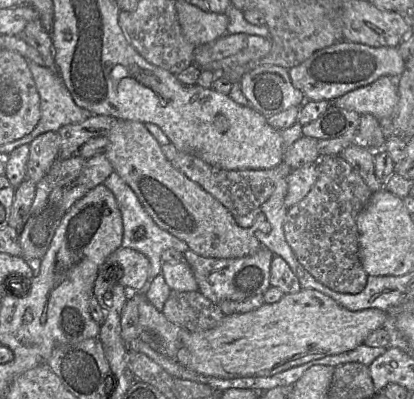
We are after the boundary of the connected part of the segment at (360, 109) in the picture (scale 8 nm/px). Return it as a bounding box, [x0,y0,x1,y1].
[333,76,398,119]

